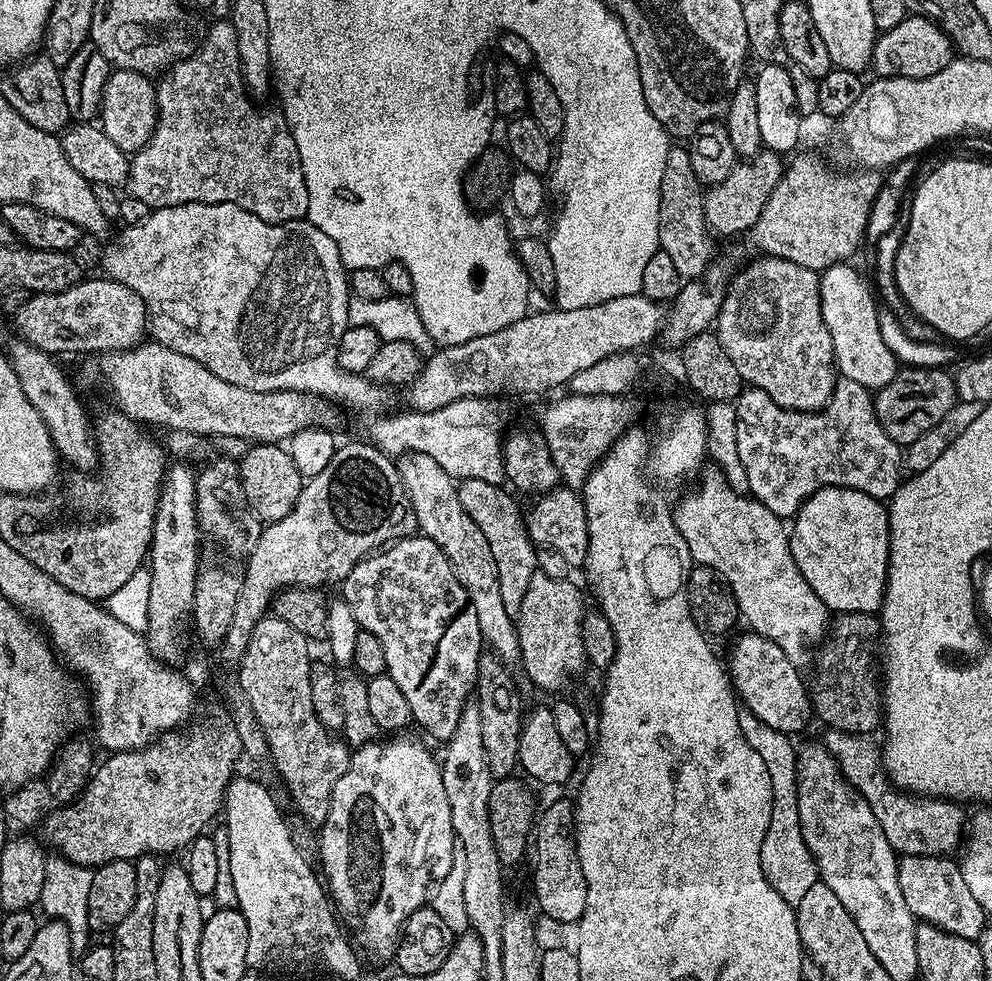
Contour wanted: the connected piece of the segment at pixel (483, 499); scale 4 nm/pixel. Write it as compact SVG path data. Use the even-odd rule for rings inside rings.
M476 476L470 477L465 484L461 483L456 493L466 514L470 514L474 526L478 526L478 530L482 530L486 537L486 542L490 542L490 554L494 554L494 562L498 566L498 586L502 590L502 602L506 602L508 612L515 613L530 585L531 576L538 568L537 549L527 528L520 529L522 512L514 501L508 500L507 494L498 485L491 484L488 480L479 480Z

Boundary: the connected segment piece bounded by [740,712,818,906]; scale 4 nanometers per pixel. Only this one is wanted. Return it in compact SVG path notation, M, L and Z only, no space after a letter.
M746 712L741 715L740 725L746 742L766 762L766 770L770 770L772 783L772 809L770 810L770 826L766 826L766 838L762 838L760 865L764 876L782 896L784 901L795 906L802 902L806 890L818 882L816 863L803 840L802 830L798 822L798 798L796 797L796 757L797 747L791 744L789 733L774 730L774 726L766 726L754 714Z

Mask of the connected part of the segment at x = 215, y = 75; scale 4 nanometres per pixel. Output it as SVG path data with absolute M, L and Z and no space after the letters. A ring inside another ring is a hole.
M231 22L214 25L208 32L204 48L212 52L209 60L193 58L181 61L171 69L169 80L159 85L156 132L148 145L130 160L131 195L142 198L152 210L179 204L237 204L271 224L305 219L308 191L298 158L298 146L294 146L292 133L283 119L268 116L263 120L251 104L253 101L240 72L238 42Z

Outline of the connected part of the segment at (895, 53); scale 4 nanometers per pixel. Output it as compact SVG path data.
M909 14L902 22L898 22L898 26L894 26L894 30L877 35L871 67L877 77L905 76L910 79L924 79L938 74L953 59L952 37L936 21L929 20L926 16Z

